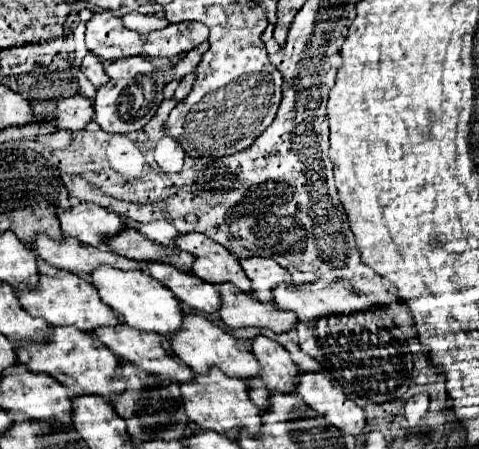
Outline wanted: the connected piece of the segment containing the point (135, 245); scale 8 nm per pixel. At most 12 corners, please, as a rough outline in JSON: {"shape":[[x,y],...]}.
{"shape":[[126,228],[108,240],[120,256],[164,262],[186,272],[195,257]]}

